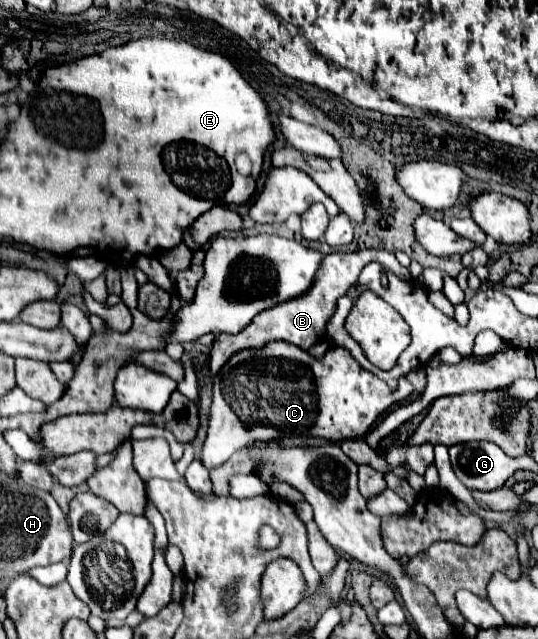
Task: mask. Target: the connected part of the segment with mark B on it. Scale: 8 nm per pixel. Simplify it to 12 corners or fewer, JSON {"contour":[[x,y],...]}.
{"contour":[[389,251],[329,253],[307,295],[259,313],[219,333],[209,369],[267,339],[307,351],[325,339],[335,299],[377,261],[409,279]]}

